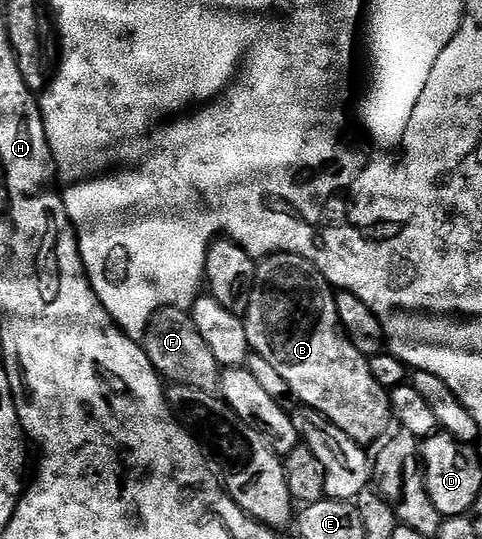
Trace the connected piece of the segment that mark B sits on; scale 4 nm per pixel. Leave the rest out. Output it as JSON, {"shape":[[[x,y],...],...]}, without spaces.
{"shape":[[[275,252],[258,261],[255,270],[255,285],[249,298],[249,306],[243,316],[245,334],[249,334],[249,346],[254,355],[265,358],[269,366],[281,374],[287,383],[287,391],[296,396],[312,412],[320,412],[329,422],[333,422],[349,438],[364,446],[371,446],[374,440],[382,441],[393,424],[391,392],[377,382],[368,357],[353,346],[353,342],[343,329],[335,301],[337,292],[330,282],[321,274],[313,262],[297,254]]]}

